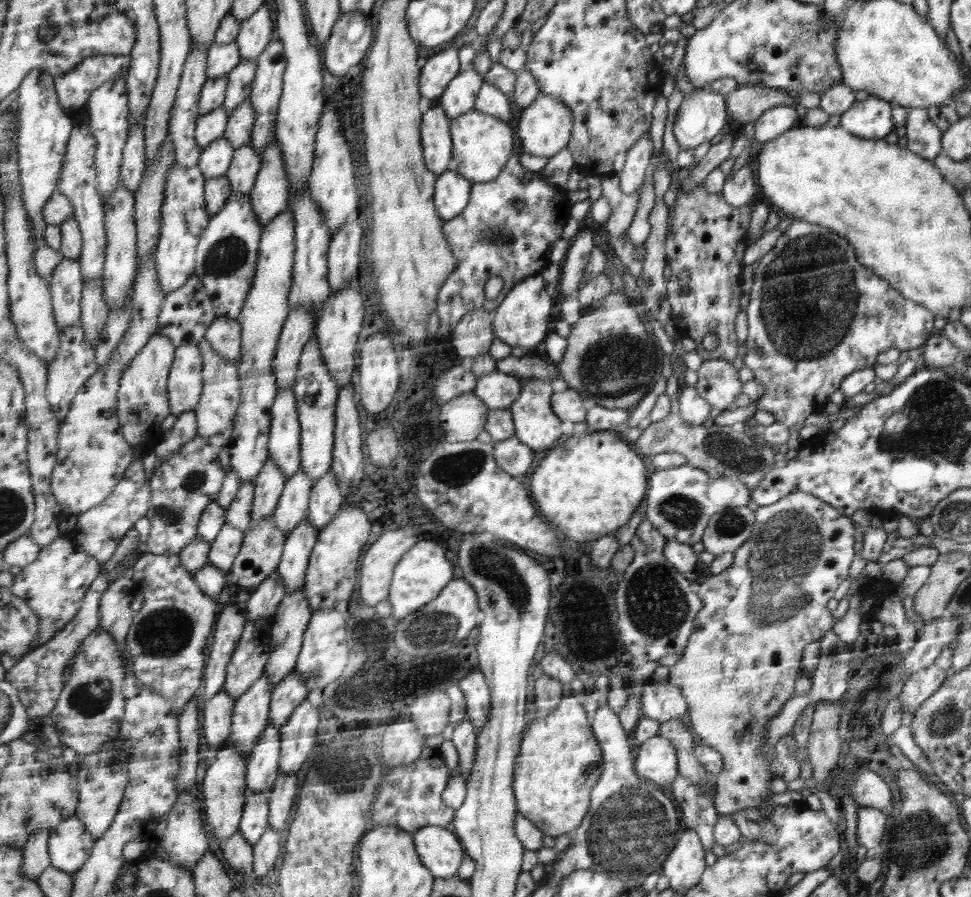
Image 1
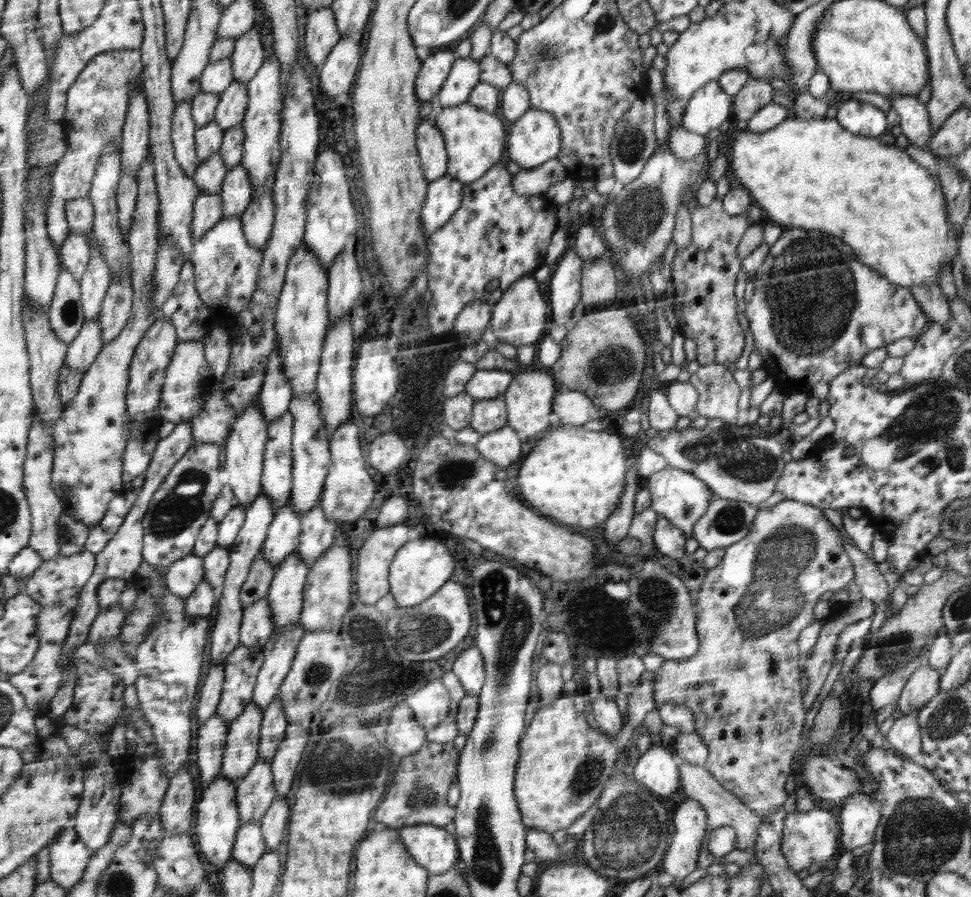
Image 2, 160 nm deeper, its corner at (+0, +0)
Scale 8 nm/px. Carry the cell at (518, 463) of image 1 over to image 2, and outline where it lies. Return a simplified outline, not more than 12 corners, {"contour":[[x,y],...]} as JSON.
{"contour":[[507,424],[475,446],[507,469],[527,448]]}

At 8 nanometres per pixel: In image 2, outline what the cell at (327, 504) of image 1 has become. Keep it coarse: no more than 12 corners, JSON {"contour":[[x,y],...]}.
{"contour":[[320,502],[303,515],[297,550],[311,568],[339,527]]}

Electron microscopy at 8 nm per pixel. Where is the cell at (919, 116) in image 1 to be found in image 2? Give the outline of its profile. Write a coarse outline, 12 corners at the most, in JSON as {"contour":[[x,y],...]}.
{"contour":[[890,95],[902,135],[916,146],[932,138],[927,105],[916,95]]}

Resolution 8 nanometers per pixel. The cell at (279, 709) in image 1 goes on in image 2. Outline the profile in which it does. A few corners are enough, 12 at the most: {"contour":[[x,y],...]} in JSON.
{"contour":[[275,698],[263,709],[259,761],[272,763],[289,721]]}

